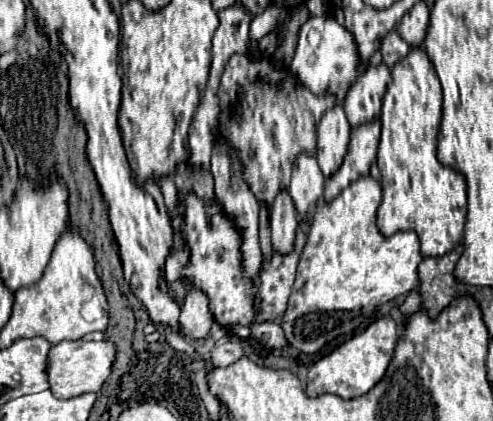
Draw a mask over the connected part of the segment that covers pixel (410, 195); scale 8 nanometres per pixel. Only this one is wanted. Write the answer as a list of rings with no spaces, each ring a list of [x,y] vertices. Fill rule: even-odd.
[[[412,48],[402,62],[392,68],[392,82],[386,90],[380,124],[382,136],[378,146],[378,166],[382,172],[382,204],[378,206],[378,230],[392,236],[400,230],[414,230],[422,244],[424,256],[442,256],[450,252],[464,234],[466,222],[466,178],[452,166],[444,166],[436,158],[436,142],[442,120],[442,88],[436,70],[424,48]]]

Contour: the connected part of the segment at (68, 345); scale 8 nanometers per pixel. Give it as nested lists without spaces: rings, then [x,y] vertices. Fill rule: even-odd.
[[[66,340],[50,350],[50,390],[56,398],[74,398],[86,392],[100,392],[102,384],[112,372],[112,364],[116,358],[116,344],[110,340],[102,342],[84,342],[84,340]]]

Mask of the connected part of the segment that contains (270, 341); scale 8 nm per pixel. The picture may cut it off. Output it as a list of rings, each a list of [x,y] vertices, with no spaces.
[[[252,322],[250,330],[252,330],[254,338],[258,338],[262,344],[266,344],[270,348],[282,348],[286,344],[284,330],[282,330],[280,324],[274,324],[274,322]]]

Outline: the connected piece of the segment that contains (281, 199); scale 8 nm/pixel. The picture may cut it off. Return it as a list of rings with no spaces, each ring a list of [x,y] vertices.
[[[288,192],[278,194],[270,210],[272,216],[272,246],[274,252],[286,256],[294,252],[294,240],[298,230],[298,216]]]

